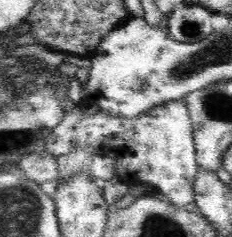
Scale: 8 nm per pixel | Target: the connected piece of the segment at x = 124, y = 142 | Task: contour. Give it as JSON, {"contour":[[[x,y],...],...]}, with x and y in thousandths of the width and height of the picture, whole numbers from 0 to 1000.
{"contour":[[[797,426],[707,430],[595,498],[509,498],[461,473],[362,481],[341,451],[280,468],[267,515],[198,582],[198,624],[250,671],[310,633],[392,624],[405,654],[474,662],[534,776],[638,776],[754,873],[832,878],[858,696],[841,650],[836,527]]]}

